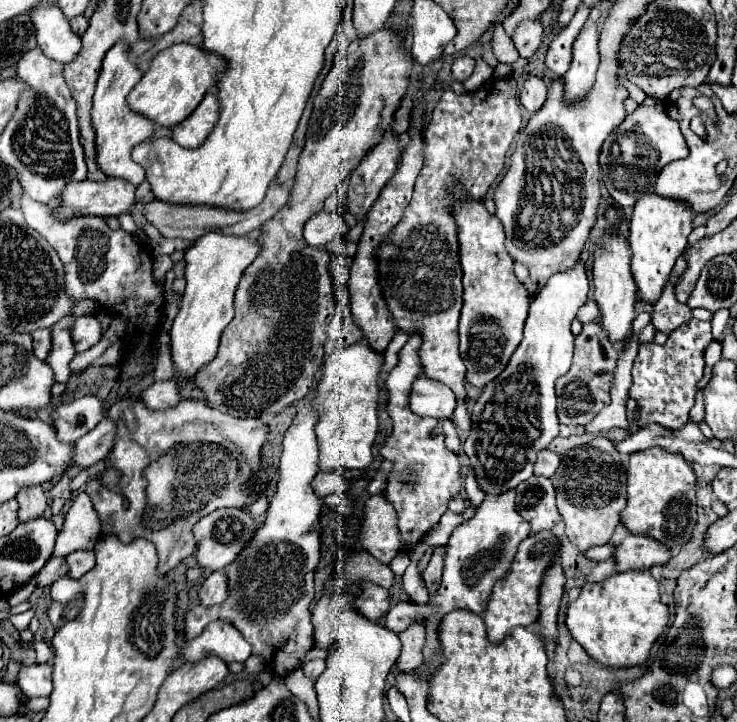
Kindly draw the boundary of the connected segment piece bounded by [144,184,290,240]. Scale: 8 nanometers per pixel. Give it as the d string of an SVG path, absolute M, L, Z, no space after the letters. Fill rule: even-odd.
M272 184L266 192L266 198L262 204L248 212L226 212L220 208L208 208L208 206L172 206L158 200L152 200L144 206L144 218L158 228L158 232L166 238L186 238L186 240L198 240L206 232L224 232L224 234L248 234L256 228L260 228L266 220L270 220L286 202L288 202L288 186Z

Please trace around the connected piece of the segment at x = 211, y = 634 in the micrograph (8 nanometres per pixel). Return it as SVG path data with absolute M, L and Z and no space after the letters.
M216 620L210 622L198 638L186 642L182 658L184 662L200 662L206 656L218 656L228 664L244 662L250 652L252 646L244 640L244 636L240 636L240 632L236 632L236 628L232 628L232 624Z

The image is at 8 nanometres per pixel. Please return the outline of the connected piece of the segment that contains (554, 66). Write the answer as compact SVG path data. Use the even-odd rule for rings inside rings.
M580 6L578 12L574 14L574 18L570 20L570 24L552 38L550 46L548 46L548 54L546 54L546 66L556 74L556 76L564 76L568 66L570 66L570 52L572 52L572 42L578 34L578 30L584 26L586 18L588 18L590 8L588 6Z

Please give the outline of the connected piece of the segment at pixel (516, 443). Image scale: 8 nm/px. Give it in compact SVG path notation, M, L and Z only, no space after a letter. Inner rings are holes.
M578 262L568 272L554 274L548 280L548 284L542 288L540 296L532 300L530 314L524 326L524 340L512 354L506 370L496 380L492 380L476 400L470 412L472 432L468 434L462 448L464 448L464 454L470 458L470 466L474 468L480 490L484 490L486 494L498 496L516 488L520 482L528 480L528 476L532 476L532 464L536 460L536 454L558 436L554 382L570 368L572 350L574 350L574 336L570 332L570 324L576 318L578 308L588 300L588 290L590 286L588 286L588 278L582 262Z

